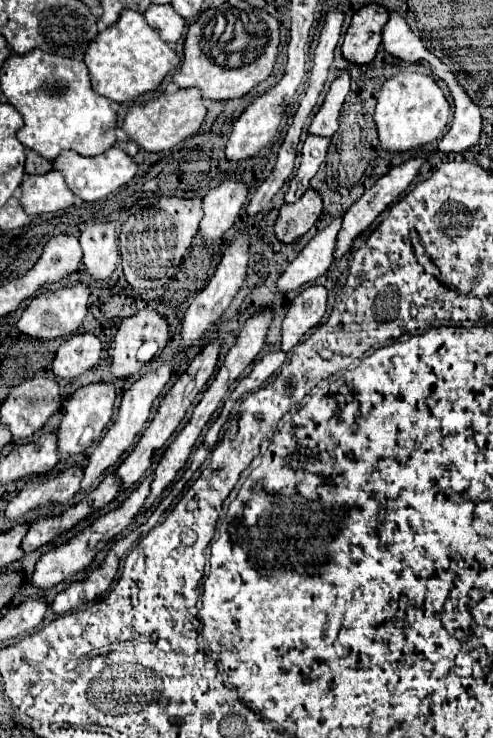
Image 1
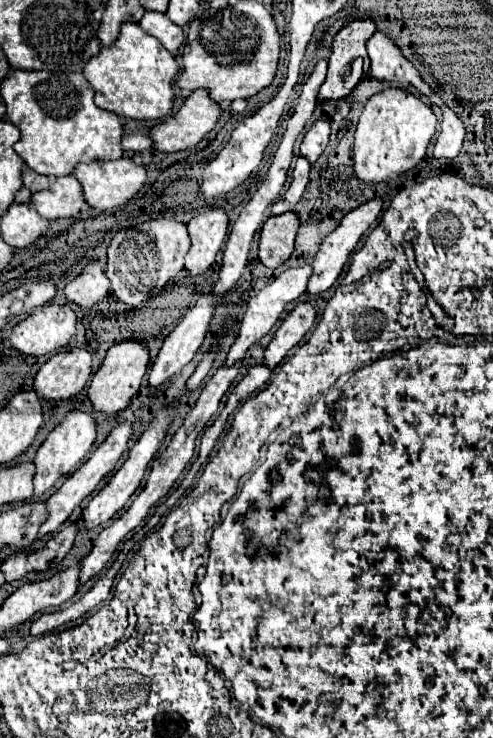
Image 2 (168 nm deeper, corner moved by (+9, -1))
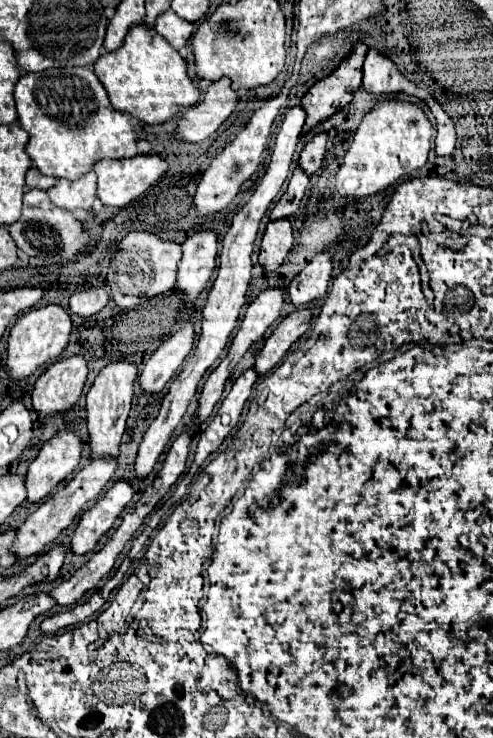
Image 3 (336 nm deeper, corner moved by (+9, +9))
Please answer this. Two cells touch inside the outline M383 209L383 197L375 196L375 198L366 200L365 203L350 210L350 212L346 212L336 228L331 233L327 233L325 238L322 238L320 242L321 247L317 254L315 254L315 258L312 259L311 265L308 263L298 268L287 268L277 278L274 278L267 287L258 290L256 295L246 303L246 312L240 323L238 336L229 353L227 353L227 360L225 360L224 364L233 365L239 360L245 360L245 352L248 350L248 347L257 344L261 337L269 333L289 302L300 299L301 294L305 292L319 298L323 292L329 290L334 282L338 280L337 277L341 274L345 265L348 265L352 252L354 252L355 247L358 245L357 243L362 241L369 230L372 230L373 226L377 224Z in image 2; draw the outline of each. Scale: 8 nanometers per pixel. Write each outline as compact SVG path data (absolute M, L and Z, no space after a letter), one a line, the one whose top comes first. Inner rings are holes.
M375 196L375 198L370 198L370 200L366 200L365 203L357 206L357 208L346 212L336 228L331 233L327 233L325 238L322 238L320 242L321 247L317 254L315 254L315 258L312 259L313 272L311 273L311 278L309 278L306 291L309 295L319 298L323 292L329 290L334 282L338 280L337 277L341 274L345 265L348 265L352 252L354 252L355 247L358 245L357 243L362 241L369 230L372 230L373 226L377 224L383 209L383 197Z
M309 263L298 268L287 268L277 278L274 278L267 287L258 290L256 295L249 299L248 303L246 303L246 312L240 323L240 329L238 329L238 336L229 353L227 353L225 365L233 365L239 360L245 360L245 352L248 350L248 347L257 344L261 337L269 333L289 302L300 299L301 294L307 291L307 284L312 272L312 265Z

